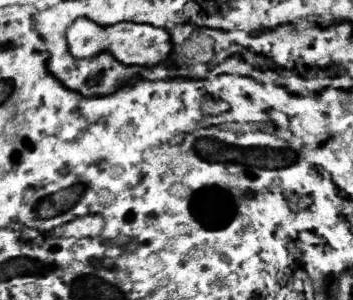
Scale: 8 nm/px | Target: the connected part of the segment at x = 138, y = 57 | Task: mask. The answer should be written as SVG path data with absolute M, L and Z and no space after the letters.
M81 17L77 18L69 28L67 28L67 46L71 56L75 58L89 58L93 54L99 54L103 50L111 52L117 56L117 60L121 60L123 64L157 64L157 60L161 60L161 56L165 56L165 52L169 52L169 34L163 28L155 28L149 24L135 24L135 22L119 22L115 26L99 26L93 21Z

